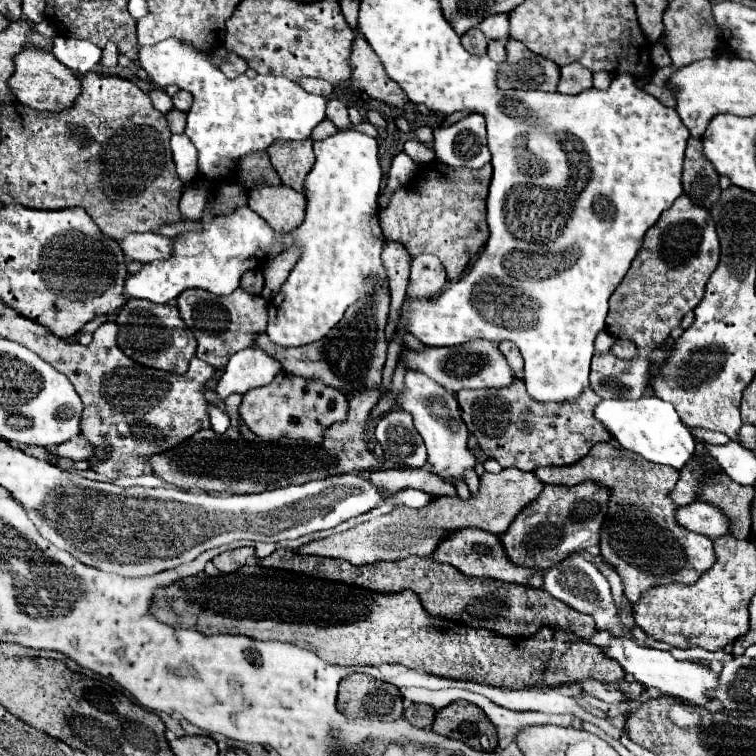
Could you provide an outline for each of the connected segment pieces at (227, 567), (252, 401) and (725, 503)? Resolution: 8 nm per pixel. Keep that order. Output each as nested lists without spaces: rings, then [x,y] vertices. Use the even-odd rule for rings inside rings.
[[[243,546],[243,548],[235,548],[229,552],[219,554],[217,558],[213,558],[213,564],[221,570],[221,572],[235,572],[241,566],[247,564],[247,560],[255,554],[253,546]]]
[[[279,372],[271,384],[249,390],[243,396],[239,406],[239,414],[251,432],[261,436],[263,440],[279,440],[283,436],[295,440],[321,442],[323,432],[335,424],[343,422],[349,412],[349,400],[341,390],[333,390],[333,386],[325,386],[317,382],[317,378],[297,378],[295,374]]]
[[[719,472],[713,482],[705,482],[705,486],[701,486],[701,494],[697,494],[697,500],[713,504],[721,512],[725,512],[731,522],[729,534],[733,538],[745,540],[751,530],[753,494],[753,486],[737,484],[725,472]]]

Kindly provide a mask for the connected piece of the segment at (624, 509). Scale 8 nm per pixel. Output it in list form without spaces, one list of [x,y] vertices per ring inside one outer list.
[[[605,442],[605,444],[593,446],[593,450],[575,464],[569,464],[563,468],[561,466],[537,468],[535,476],[545,484],[565,484],[565,486],[575,486],[583,480],[593,480],[593,482],[605,484],[611,490],[611,504],[609,504],[609,512],[607,512],[607,518],[605,518],[605,524],[601,530],[599,546],[601,546],[603,558],[621,576],[621,580],[625,584],[625,596],[631,604],[637,604],[641,594],[653,586],[675,584],[675,582],[693,584],[701,572],[705,572],[713,566],[713,560],[715,560],[713,540],[681,528],[673,516],[677,510],[677,504],[673,506],[669,492],[673,490],[673,486],[679,480],[679,472],[675,468],[663,466],[663,464],[653,464],[653,462],[649,462],[637,454],[631,454],[623,448],[615,448],[613,442]]]

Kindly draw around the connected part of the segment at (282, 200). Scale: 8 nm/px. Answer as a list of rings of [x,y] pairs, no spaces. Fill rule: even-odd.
[[[261,186],[249,192],[249,208],[253,208],[275,234],[287,234],[303,222],[305,196],[289,186]]]

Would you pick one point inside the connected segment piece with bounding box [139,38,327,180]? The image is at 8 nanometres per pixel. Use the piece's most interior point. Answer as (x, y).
(229, 118)

